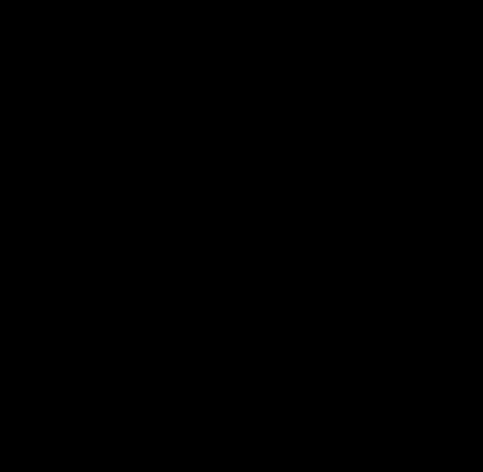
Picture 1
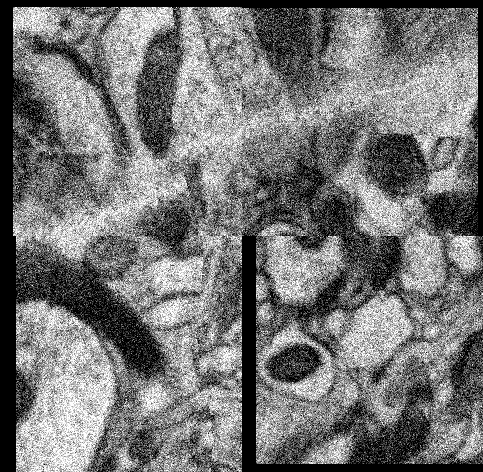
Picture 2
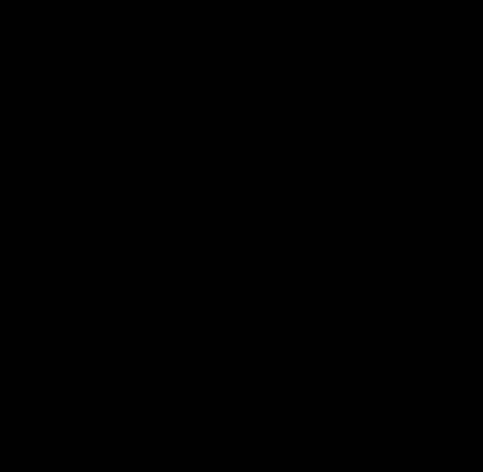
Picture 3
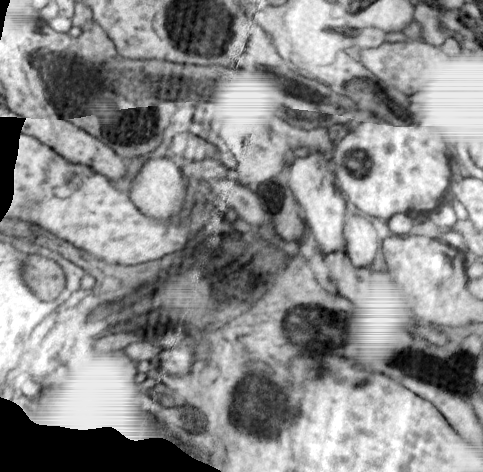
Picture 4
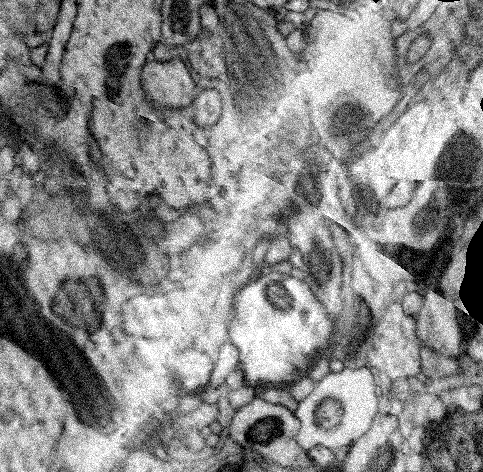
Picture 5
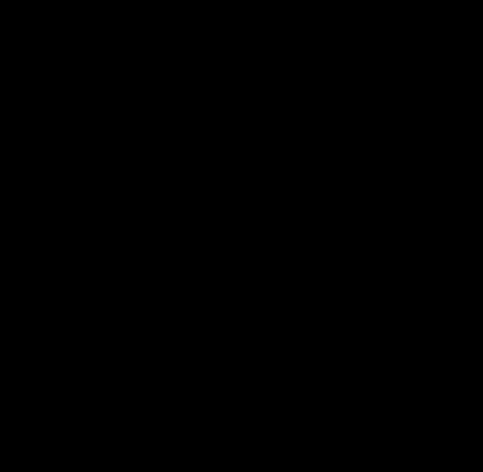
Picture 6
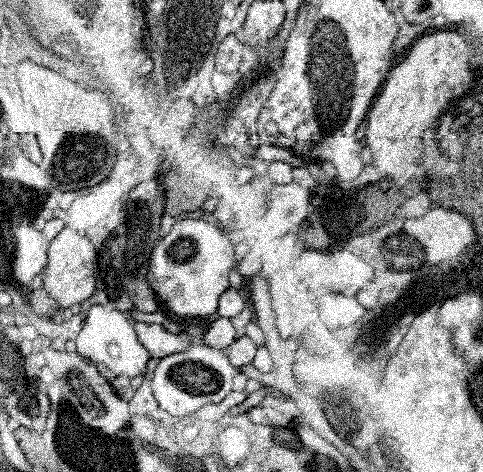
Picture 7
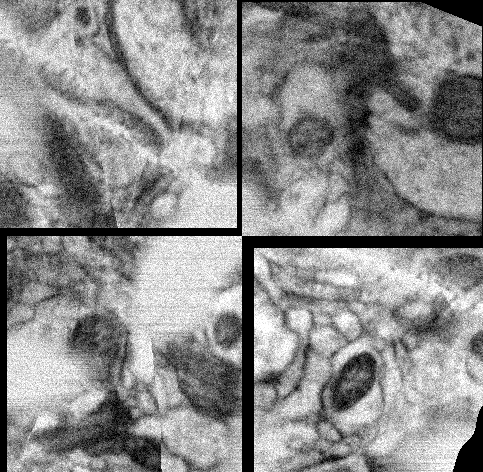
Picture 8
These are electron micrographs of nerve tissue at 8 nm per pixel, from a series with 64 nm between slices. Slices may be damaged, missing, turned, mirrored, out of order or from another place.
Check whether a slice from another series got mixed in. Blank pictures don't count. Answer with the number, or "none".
none

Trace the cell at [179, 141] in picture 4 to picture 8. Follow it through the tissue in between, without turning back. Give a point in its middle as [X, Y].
[27, 169]

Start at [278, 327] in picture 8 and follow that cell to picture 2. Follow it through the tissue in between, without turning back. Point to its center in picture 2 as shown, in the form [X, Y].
[305, 253]

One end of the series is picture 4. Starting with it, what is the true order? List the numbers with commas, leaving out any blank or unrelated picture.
4, 5, 2, 7, 8

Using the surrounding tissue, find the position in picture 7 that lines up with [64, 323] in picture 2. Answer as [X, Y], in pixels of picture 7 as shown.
[441, 319]

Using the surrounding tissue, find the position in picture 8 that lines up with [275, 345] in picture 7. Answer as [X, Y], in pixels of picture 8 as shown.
[356, 294]

